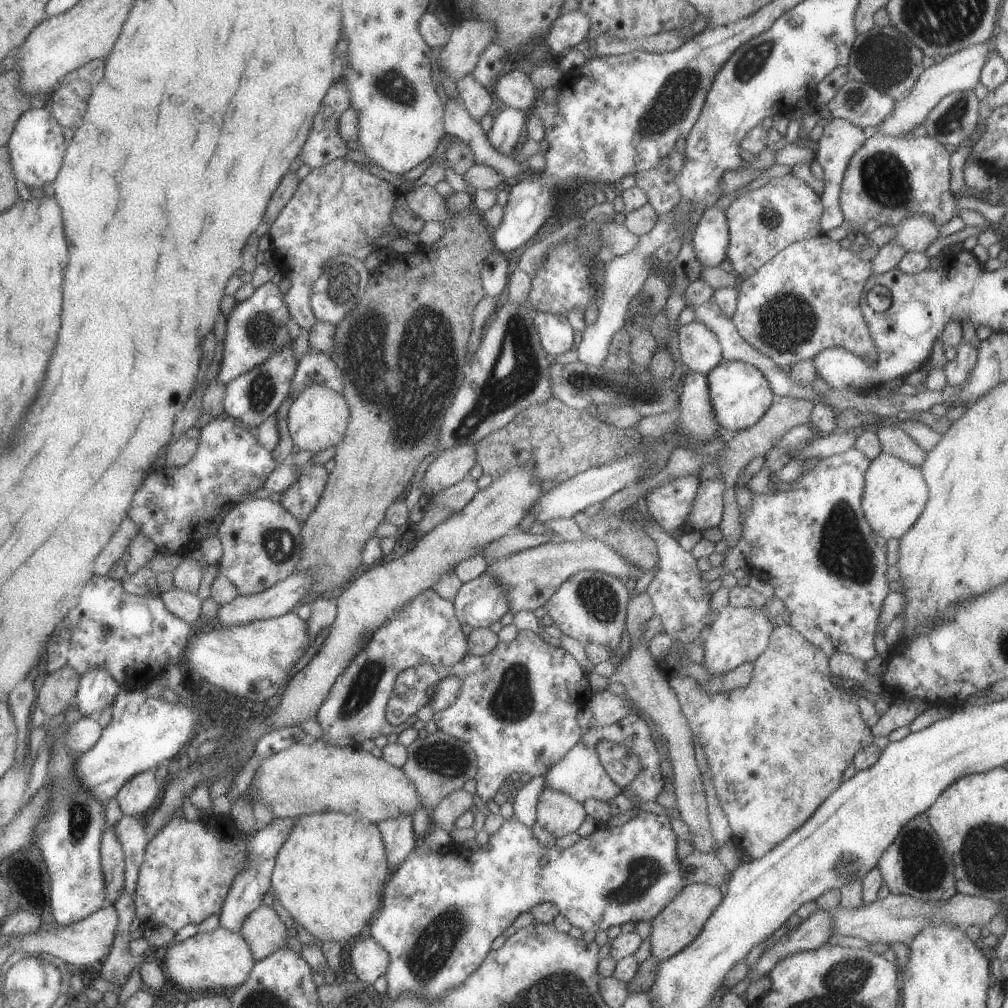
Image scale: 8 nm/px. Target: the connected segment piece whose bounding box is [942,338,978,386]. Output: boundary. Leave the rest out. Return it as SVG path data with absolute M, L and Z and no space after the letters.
M961 338L956 347L955 358L943 365L942 372L949 386L961 386L969 380L969 374L975 367L977 349Z

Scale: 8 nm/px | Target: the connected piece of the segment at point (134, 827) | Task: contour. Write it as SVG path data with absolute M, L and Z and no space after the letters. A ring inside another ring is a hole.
M122 815L115 823L115 836L124 853L124 888L129 896L135 891L138 869L147 845L145 822L141 816Z

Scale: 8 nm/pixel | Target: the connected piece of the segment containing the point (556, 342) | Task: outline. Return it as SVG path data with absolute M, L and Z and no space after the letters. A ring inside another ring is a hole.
M535 312L533 324L538 333L540 346L550 355L559 355L572 348L571 325L564 316Z

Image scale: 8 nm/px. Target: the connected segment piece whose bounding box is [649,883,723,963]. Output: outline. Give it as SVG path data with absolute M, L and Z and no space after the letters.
M687 883L683 886L683 890L651 920L649 942L651 956L655 961L661 963L689 946L699 935L711 912L717 908L722 898L717 886L700 883Z

